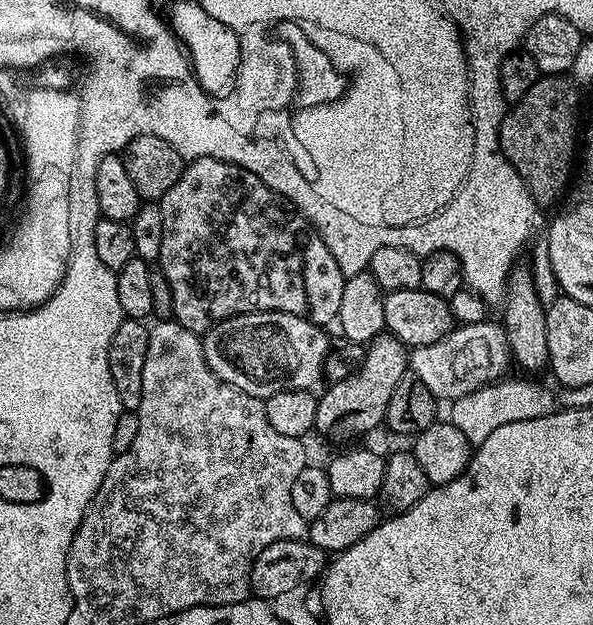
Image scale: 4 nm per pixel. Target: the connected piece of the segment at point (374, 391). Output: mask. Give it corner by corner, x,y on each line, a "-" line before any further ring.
384,330
366,345
363,365
358,365
349,378
331,384
324,396
318,397
314,431
327,432
331,440
347,440
350,436
366,437
384,423
389,398
397,390
397,382
409,372
409,348
390,332

